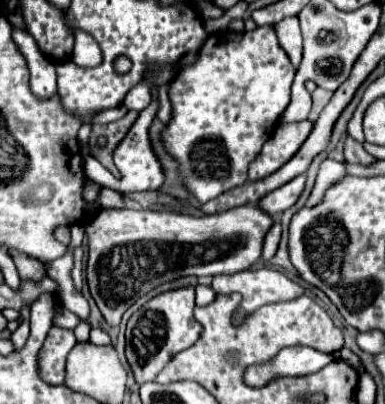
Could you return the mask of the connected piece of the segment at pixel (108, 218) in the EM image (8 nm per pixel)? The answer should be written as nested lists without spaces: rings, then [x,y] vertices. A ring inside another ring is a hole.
[[[235,207],[217,215],[179,215],[157,211],[103,209],[87,225],[87,283],[91,297],[109,325],[119,325],[123,313],[145,293],[179,277],[239,273],[261,259],[263,237],[273,219],[259,207]]]

